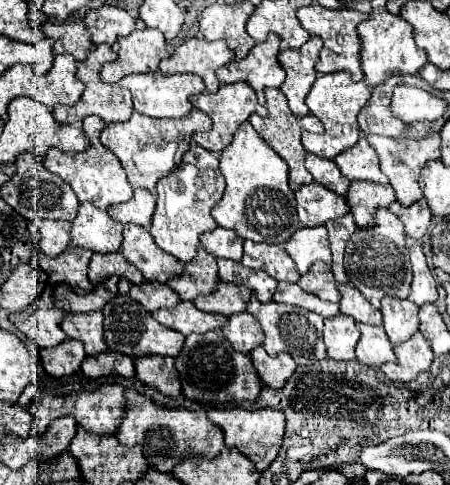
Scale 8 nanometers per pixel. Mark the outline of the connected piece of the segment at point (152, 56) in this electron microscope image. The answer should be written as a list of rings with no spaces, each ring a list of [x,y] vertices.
[[[155,28],[133,30],[129,36],[121,36],[117,42],[117,60],[101,68],[101,78],[109,84],[119,82],[123,76],[133,72],[157,72],[159,62],[169,56],[165,38]]]

